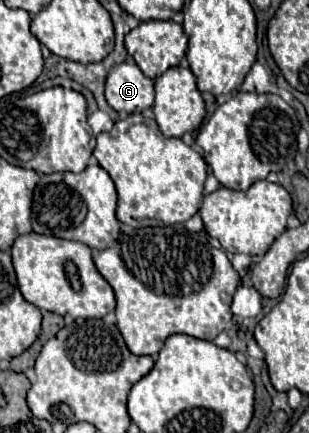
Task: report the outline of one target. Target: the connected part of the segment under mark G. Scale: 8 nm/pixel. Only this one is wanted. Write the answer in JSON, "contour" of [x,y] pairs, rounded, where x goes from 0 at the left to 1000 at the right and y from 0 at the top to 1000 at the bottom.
{"contour":[[[395,143],[350,171],[343,231],[375,259],[460,259],[498,236],[498,189],[440,148]]]}

